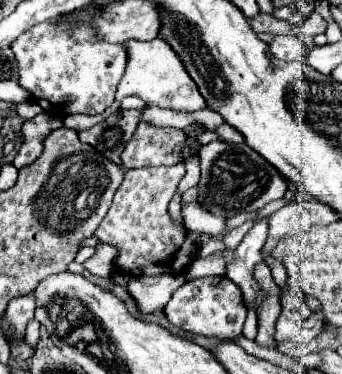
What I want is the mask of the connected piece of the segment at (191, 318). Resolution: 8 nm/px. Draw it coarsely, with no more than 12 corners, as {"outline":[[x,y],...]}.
{"outline":[[227,277],[187,281],[165,305],[183,331],[233,339],[247,309]]}

